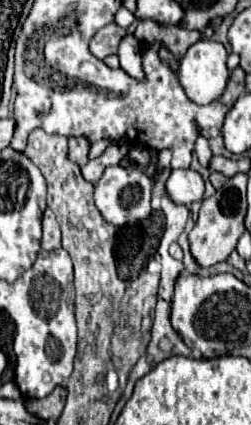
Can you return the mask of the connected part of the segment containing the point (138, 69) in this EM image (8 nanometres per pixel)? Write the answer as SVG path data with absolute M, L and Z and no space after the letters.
M126 35L126 39L120 43L120 67L132 75L134 79L144 79L146 73L142 69L142 57L140 57L140 43L134 39L134 35Z

